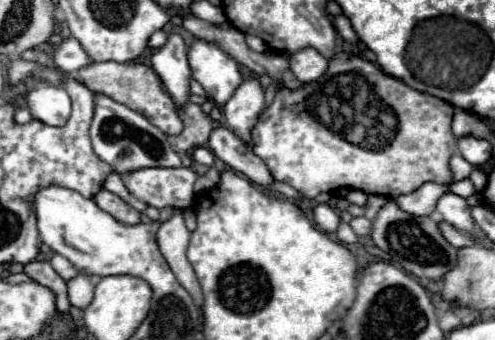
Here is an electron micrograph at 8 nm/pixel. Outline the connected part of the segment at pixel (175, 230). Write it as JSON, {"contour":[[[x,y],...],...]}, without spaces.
{"contour":[[[174,209],[172,217],[160,225],[156,231],[156,243],[160,247],[160,253],[164,255],[168,267],[180,281],[180,285],[192,295],[194,303],[200,307],[202,305],[202,291],[200,283],[196,279],[194,269],[190,267],[186,259],[186,249],[190,241],[190,231],[184,225],[184,215],[180,209]]]}

